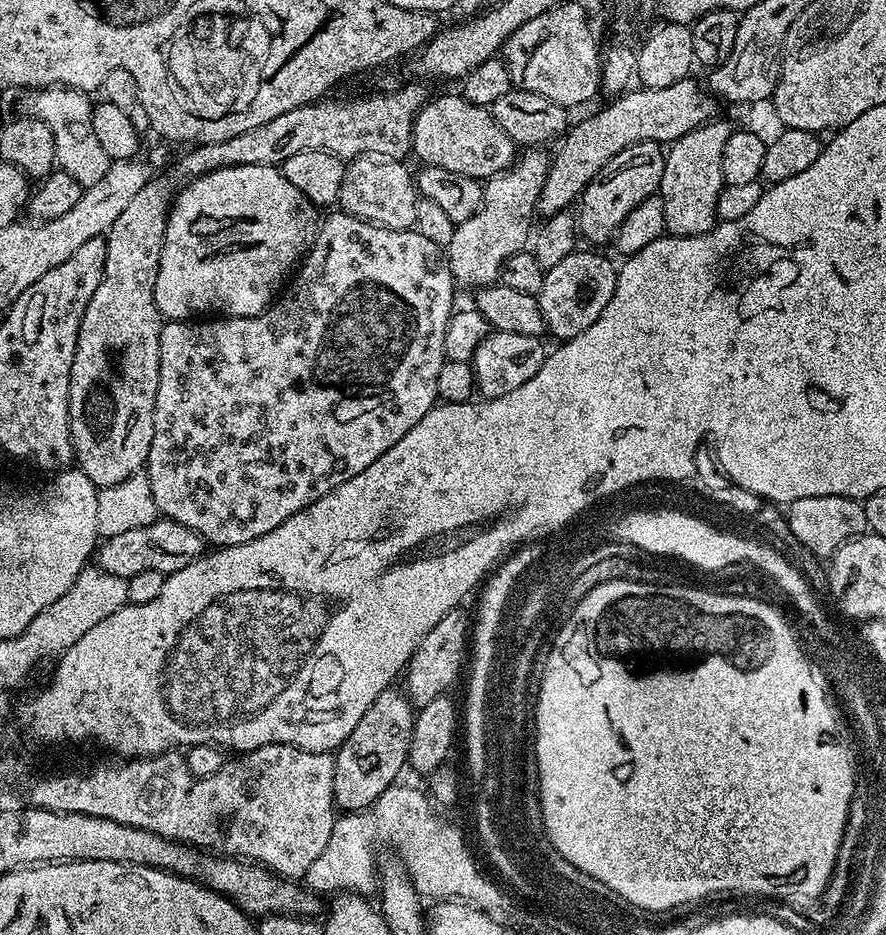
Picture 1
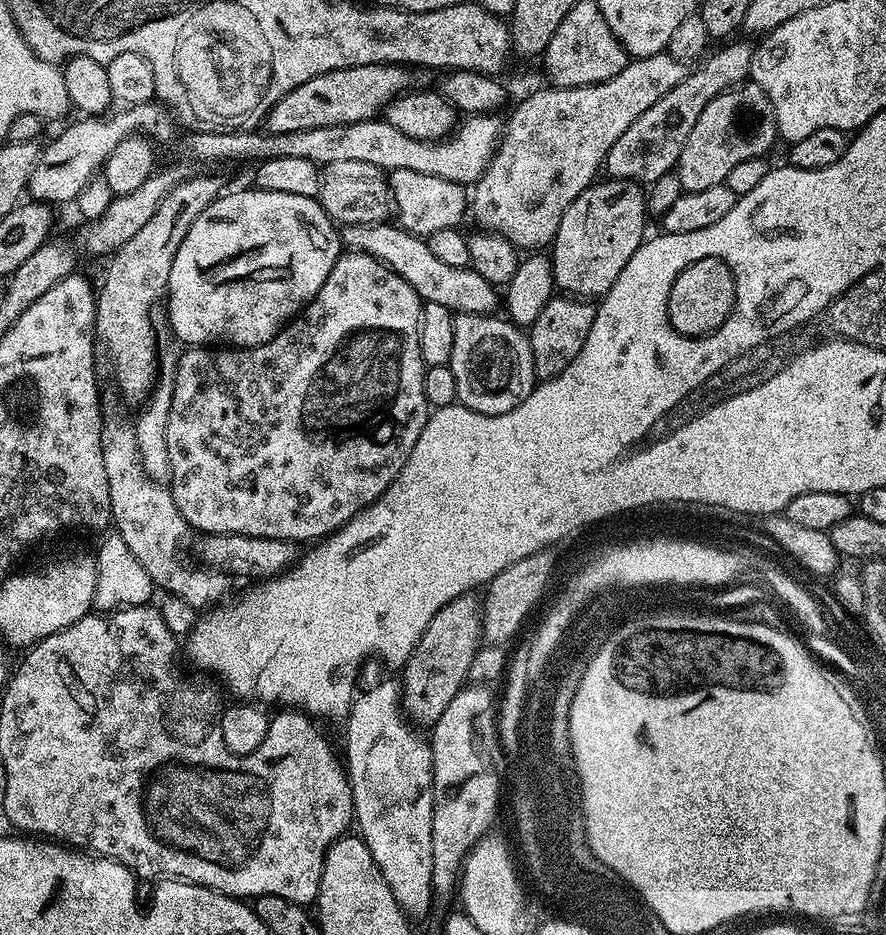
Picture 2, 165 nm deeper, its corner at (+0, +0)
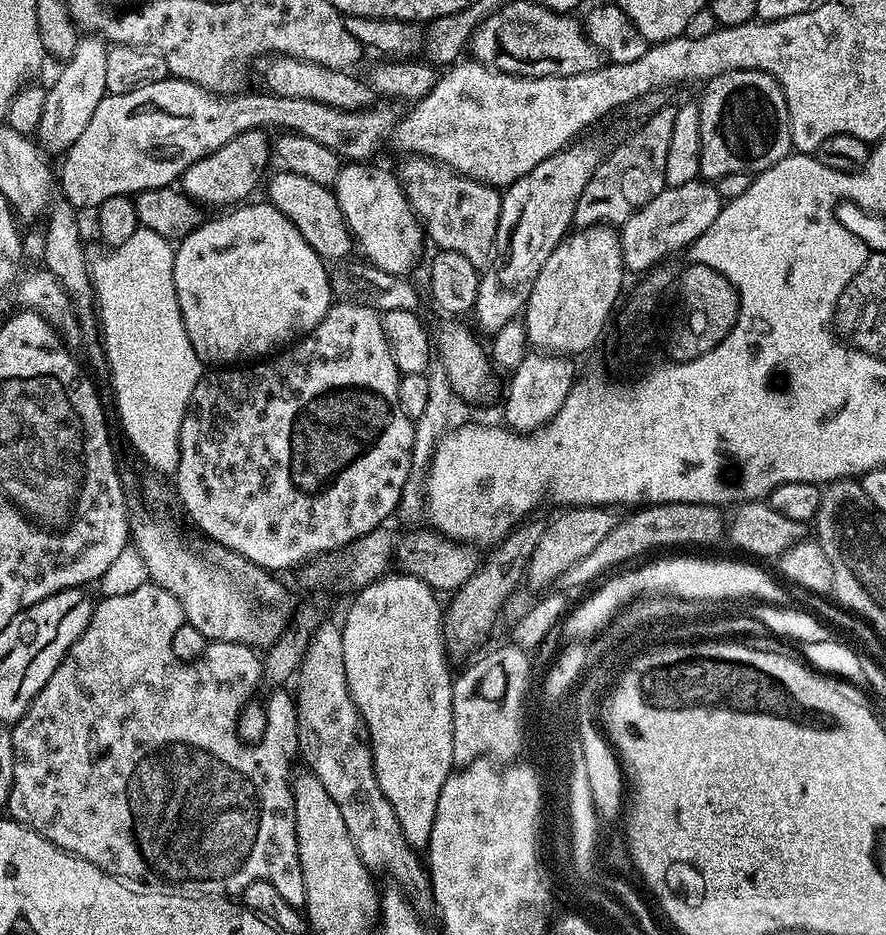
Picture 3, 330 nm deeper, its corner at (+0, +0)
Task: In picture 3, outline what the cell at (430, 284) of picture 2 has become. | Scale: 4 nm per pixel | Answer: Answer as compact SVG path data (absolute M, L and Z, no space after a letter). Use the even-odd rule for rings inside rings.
M279 170L272 177L269 175L267 203L274 205L278 211L290 218L302 238L310 242L312 249L326 262L340 262L354 252L352 232L348 229L346 218L336 201L336 193L329 185L310 182L302 174Z

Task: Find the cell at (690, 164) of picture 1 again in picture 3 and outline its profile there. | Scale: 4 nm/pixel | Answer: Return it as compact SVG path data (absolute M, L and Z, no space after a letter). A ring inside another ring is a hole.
M730 70L726 74L718 74L713 80L707 81L703 88L704 93L698 97L700 133L702 134L700 176L703 179L715 182L726 174L743 172L759 174L793 151L786 98L782 94L779 82L773 76L758 70Z

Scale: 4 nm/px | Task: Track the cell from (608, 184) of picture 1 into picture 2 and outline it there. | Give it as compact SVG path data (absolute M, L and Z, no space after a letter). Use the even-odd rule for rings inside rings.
M604 178L593 182L562 214L550 245L552 274L561 293L577 298L602 298L614 286L630 254L644 243L646 192L634 180Z

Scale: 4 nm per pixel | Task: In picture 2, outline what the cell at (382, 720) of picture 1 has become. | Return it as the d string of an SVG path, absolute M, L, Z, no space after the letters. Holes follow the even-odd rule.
M464 593L437 612L403 665L401 707L417 725L430 728L436 724L443 710L467 681L470 663L482 640L482 606L479 599L474 597L473 593Z

